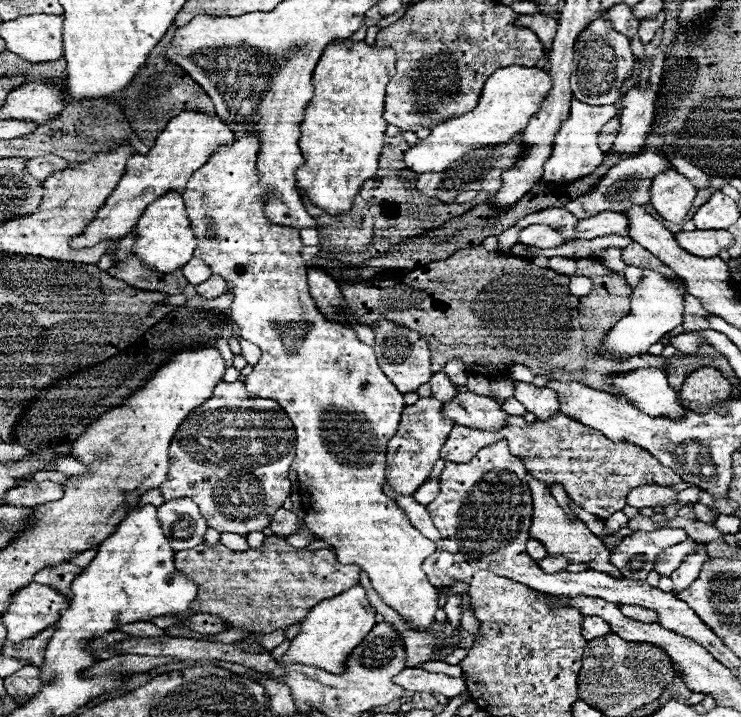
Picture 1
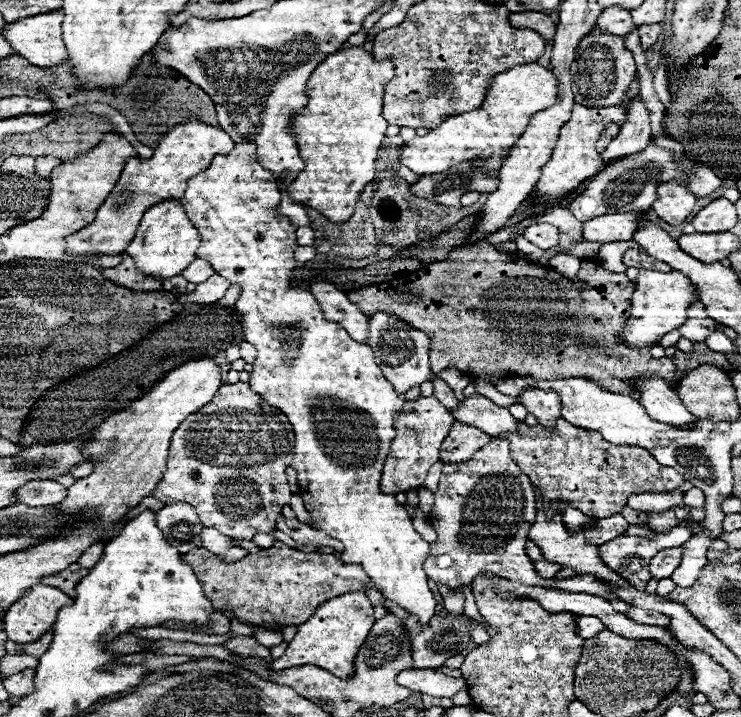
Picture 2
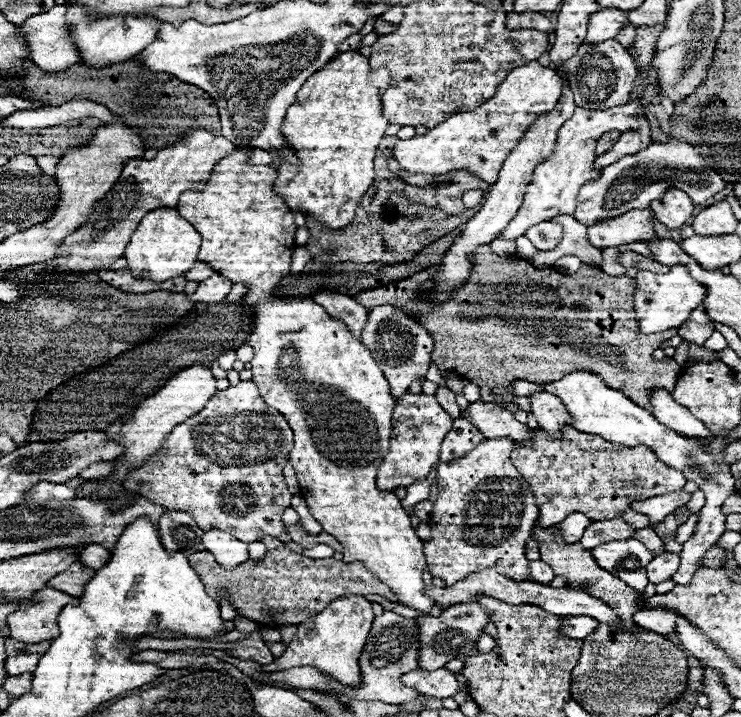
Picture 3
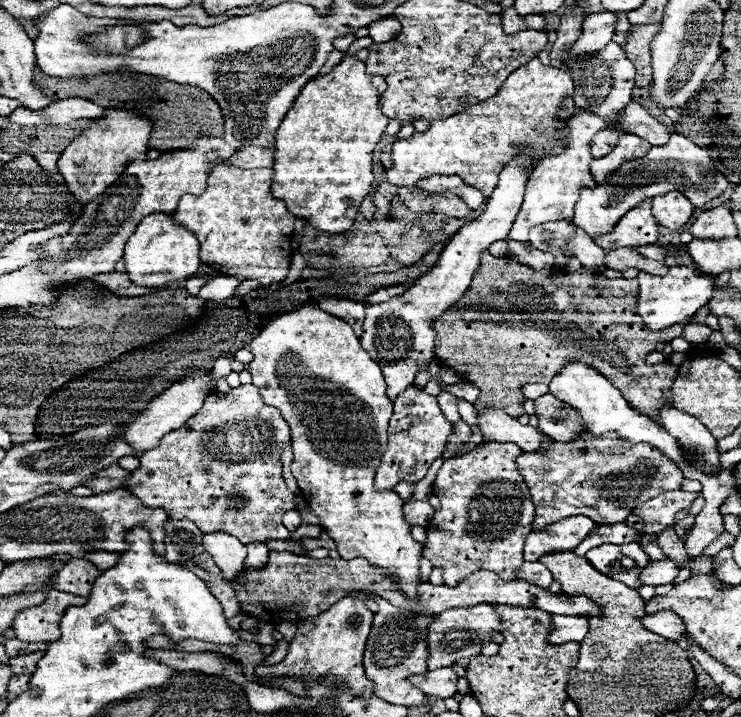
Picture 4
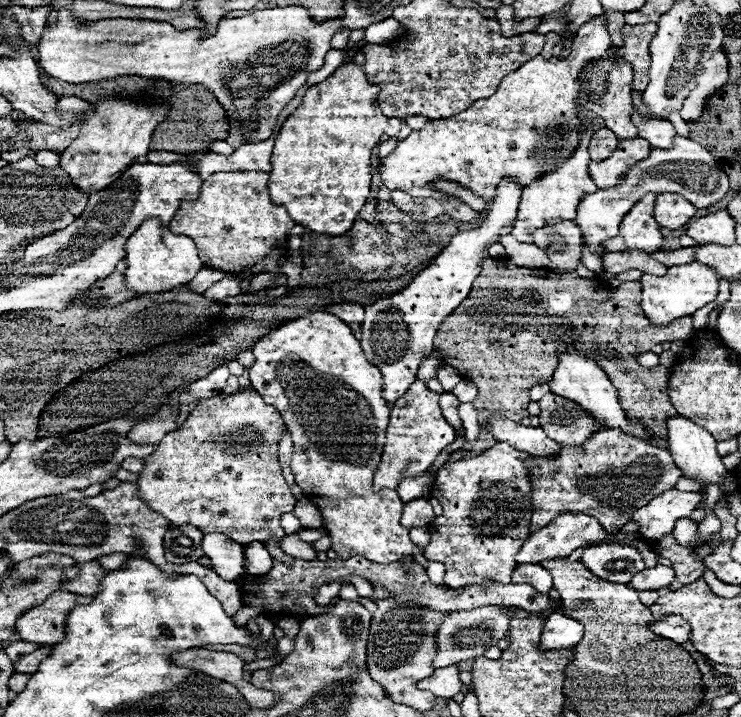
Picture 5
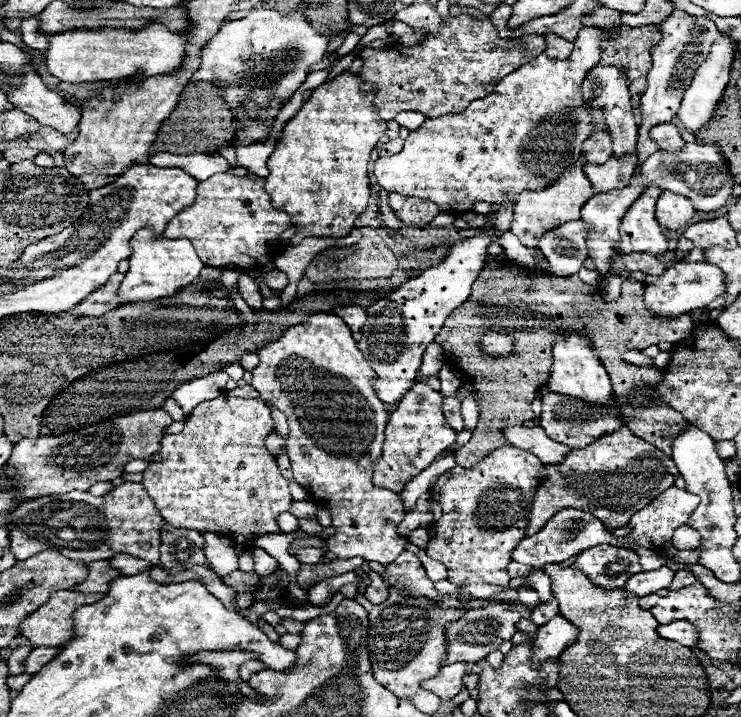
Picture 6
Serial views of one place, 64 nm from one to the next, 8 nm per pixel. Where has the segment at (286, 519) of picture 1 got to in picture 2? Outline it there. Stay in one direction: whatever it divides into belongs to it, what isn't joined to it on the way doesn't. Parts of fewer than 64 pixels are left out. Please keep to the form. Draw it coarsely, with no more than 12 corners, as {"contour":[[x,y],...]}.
{"contour":[[278,516],[278,530],[298,546],[328,544],[342,550],[334,538],[300,520]]}

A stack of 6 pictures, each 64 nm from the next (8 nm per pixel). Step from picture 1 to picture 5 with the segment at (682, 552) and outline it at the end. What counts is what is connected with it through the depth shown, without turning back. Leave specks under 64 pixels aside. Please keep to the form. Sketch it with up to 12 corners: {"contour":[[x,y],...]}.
{"contour":[[658,564],[632,576],[630,588],[660,590],[674,582],[674,570]]}

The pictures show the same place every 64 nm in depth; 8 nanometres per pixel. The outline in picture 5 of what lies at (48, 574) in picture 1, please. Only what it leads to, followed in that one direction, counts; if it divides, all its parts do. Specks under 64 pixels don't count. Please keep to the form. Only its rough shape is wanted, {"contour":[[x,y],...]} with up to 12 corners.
{"contour":[[82,562],[80,576],[66,582],[66,592],[98,592],[106,570],[100,562]]}

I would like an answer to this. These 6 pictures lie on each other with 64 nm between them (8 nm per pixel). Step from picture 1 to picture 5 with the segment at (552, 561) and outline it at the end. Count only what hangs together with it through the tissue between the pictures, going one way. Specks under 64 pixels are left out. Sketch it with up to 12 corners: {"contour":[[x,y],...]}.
{"contour":[[520,564],[513,584],[530,584],[540,594],[552,588],[552,576],[540,564]]}

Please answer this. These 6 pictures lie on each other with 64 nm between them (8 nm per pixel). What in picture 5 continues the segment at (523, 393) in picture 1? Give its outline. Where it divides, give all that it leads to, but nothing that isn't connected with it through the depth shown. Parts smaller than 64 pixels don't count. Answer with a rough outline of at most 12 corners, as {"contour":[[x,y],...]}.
{"contour":[[552,392],[540,398],[540,428],[562,446],[580,446],[600,424]]}

